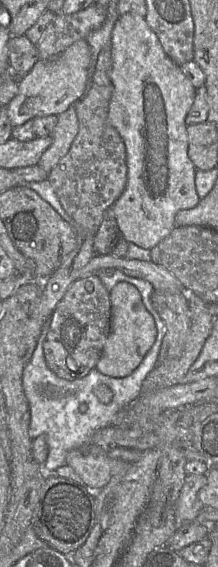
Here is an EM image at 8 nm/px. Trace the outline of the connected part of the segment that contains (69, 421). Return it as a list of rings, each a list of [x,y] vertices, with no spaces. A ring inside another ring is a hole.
[[[118,269],[114,270],[112,276],[107,276],[105,270],[97,275],[109,292],[119,282],[130,283],[138,289],[144,306],[154,318],[157,329],[156,339],[141,364],[129,376],[123,378],[110,377],[102,374],[95,367],[84,378],[71,381],[58,377],[46,363],[43,343],[49,331],[50,317],[45,320],[33,356],[23,370],[23,388],[30,408],[30,437],[33,441],[38,436],[45,435],[48,444],[48,456],[42,465],[47,474],[54,474],[57,468],[66,465],[66,456],[70,450],[93,445],[92,437],[97,432],[109,426],[116,426],[125,409],[143,394],[143,383],[148,374],[157,366],[159,352],[165,336],[165,323],[152,304],[151,297],[154,288],[150,282],[129,276]],[[99,384],[108,386],[113,392],[111,403],[104,404],[95,395],[94,388]]]

